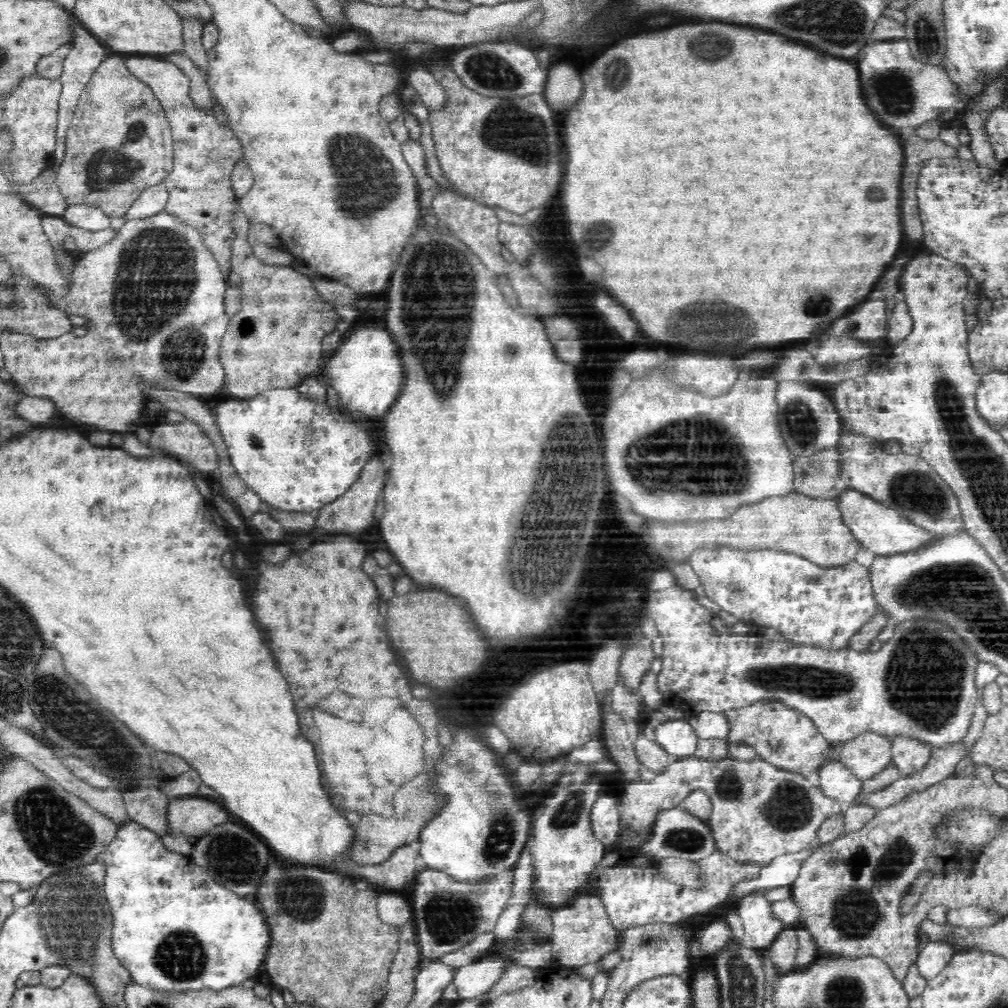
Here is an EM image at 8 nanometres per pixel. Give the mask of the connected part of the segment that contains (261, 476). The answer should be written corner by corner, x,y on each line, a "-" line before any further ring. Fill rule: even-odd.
294,388
264,391
251,399
226,398
213,412
231,463
238,476
268,505
280,511
311,512
339,498
354,484
362,468
373,456
372,442
361,424
348,423
325,403
314,403
298,396

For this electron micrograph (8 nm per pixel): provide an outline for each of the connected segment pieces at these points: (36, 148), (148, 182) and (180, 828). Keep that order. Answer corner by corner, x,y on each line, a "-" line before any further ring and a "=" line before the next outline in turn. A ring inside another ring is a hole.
36,75
18,88
7,100
7,120
16,140
14,161
19,180
30,180
44,169
53,165
57,148
57,128
59,127
59,98
61,82
51,82
=
125,56
106,57
83,90
66,138
66,154
58,167
57,189
71,204
95,204
108,216
125,216
145,188
163,183
172,172
174,140
165,110
152,87
128,69
=
200,796
173,798
168,805
172,832
182,832
193,841
207,837
215,826
230,822
230,815
226,808

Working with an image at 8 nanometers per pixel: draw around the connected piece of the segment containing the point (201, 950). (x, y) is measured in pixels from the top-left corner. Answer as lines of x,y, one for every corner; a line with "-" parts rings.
131,819
120,825
112,842
98,858
100,866
104,867
101,890
112,913
110,942
114,956
133,983
161,995
224,992
241,987
245,980
255,978
268,950
268,926
254,902
216,882
206,869
190,858
168,850
159,834

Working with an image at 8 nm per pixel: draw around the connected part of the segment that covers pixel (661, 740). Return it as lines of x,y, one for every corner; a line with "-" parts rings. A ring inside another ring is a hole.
685,715
680,719
668,719
654,728
654,741
668,754
678,759
693,757
697,749
699,740
688,720
689,718

